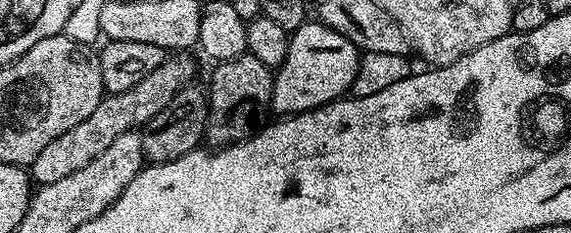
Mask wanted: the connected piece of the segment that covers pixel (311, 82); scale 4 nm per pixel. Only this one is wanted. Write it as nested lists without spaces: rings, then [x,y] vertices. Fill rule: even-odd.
[[[320,22],[302,24],[291,33],[287,58],[273,77],[272,111],[284,118],[342,99],[359,74],[361,58],[362,53],[343,34]]]

